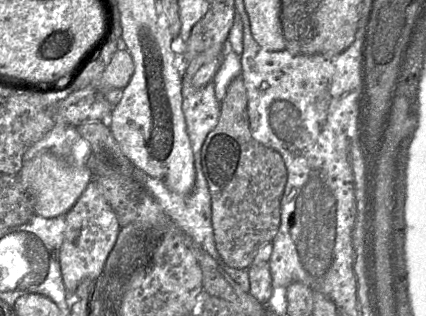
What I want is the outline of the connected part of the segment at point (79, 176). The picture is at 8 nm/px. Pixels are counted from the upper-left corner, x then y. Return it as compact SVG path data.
M48 152L25 160L19 177L32 201L34 214L44 218L66 215L93 179L92 171L87 166L72 165Z

